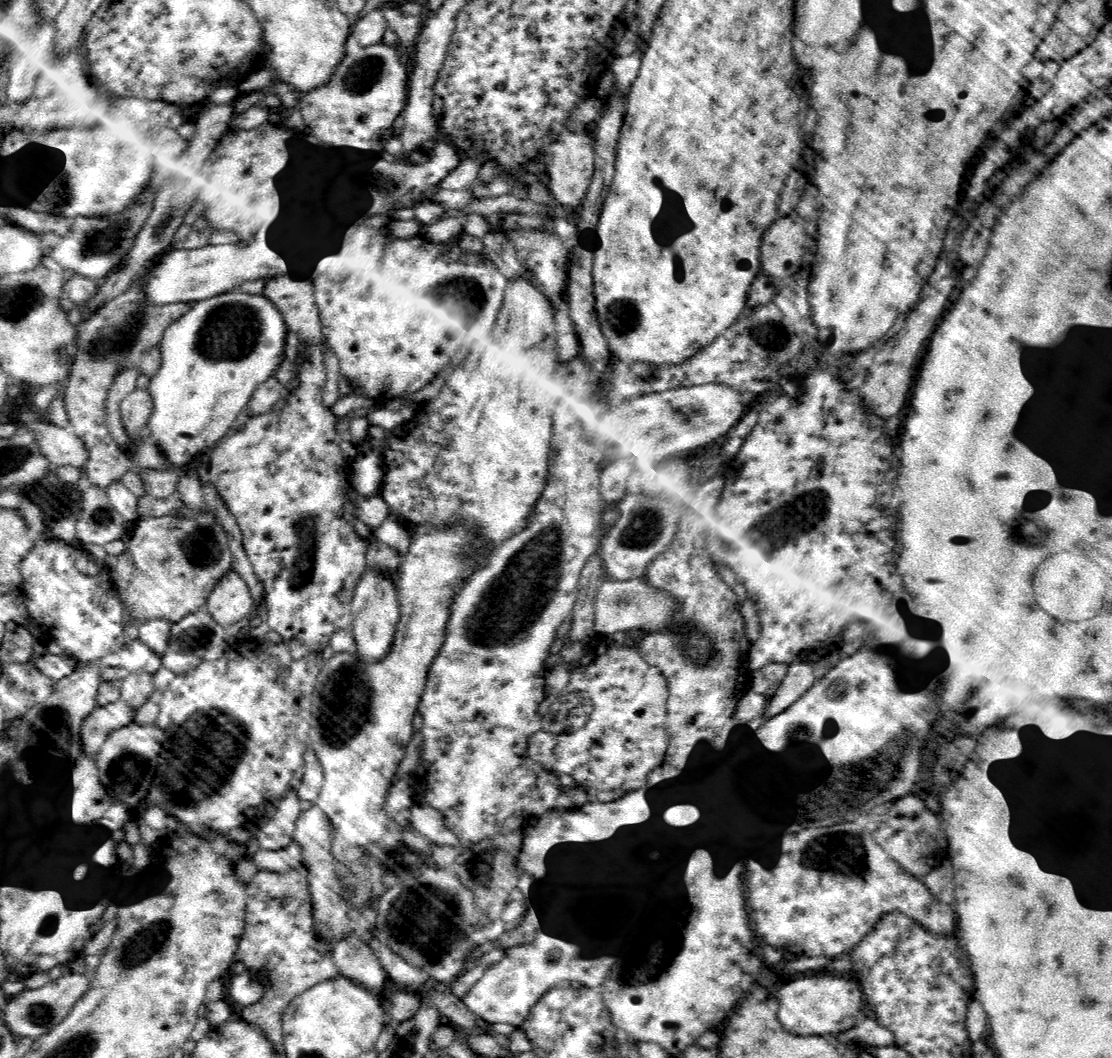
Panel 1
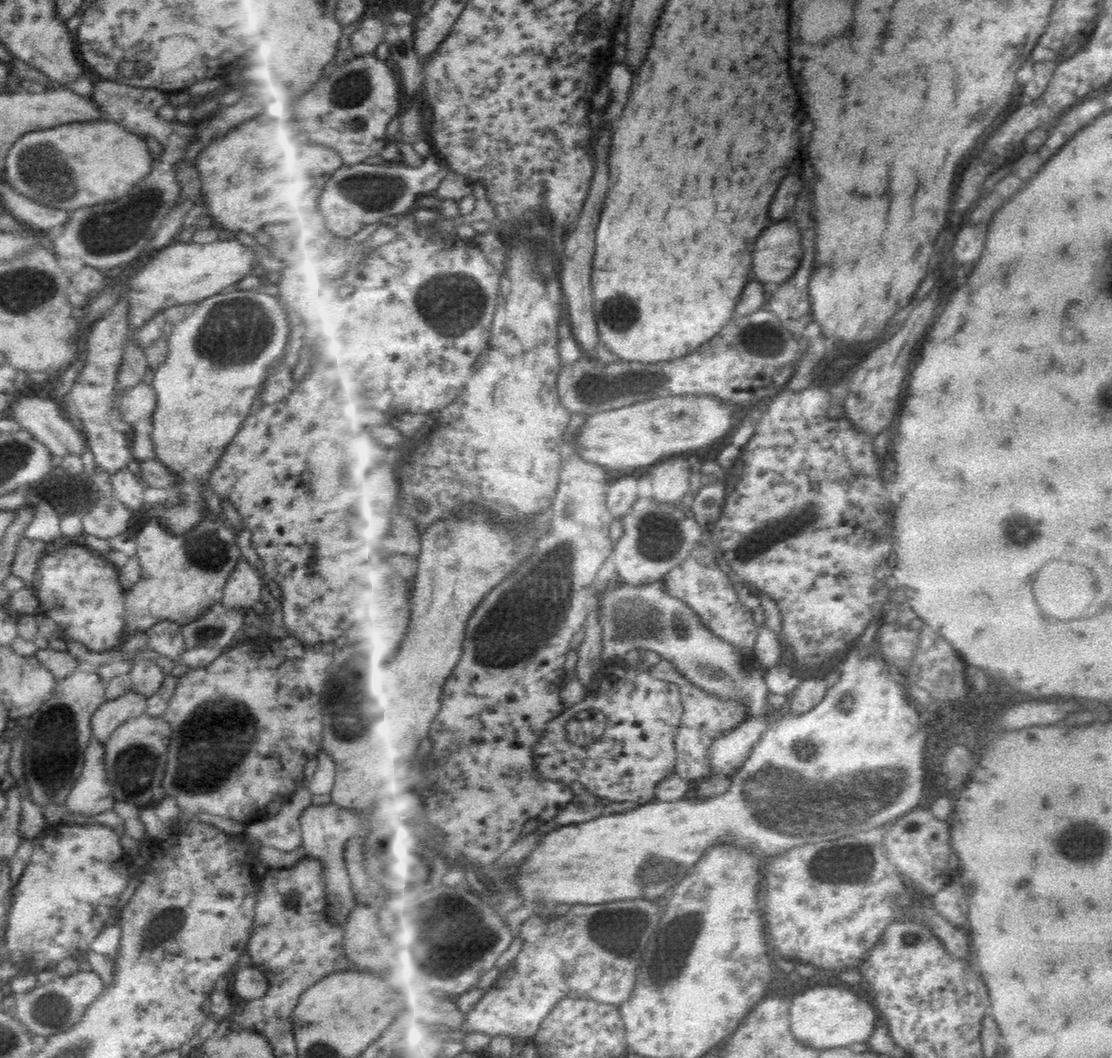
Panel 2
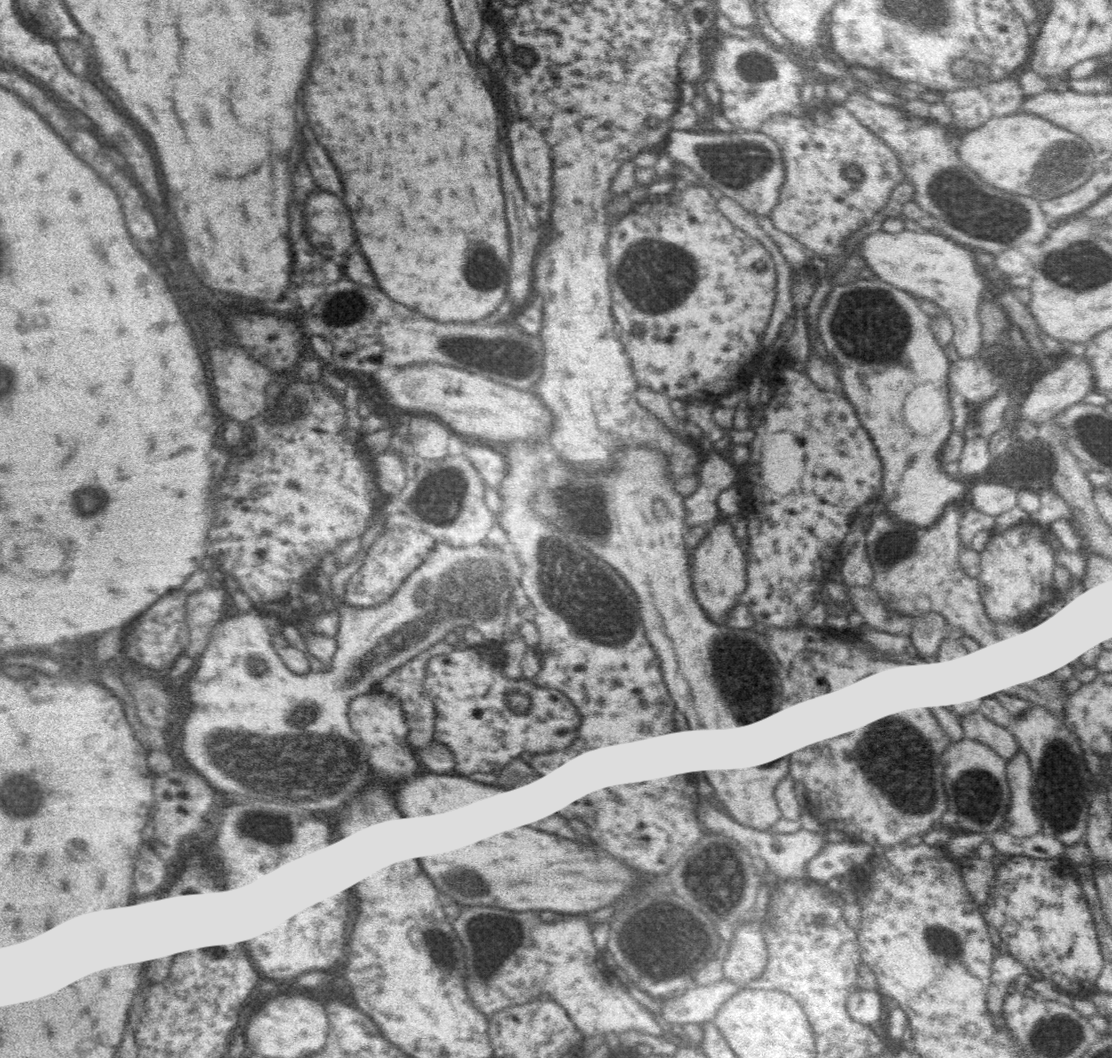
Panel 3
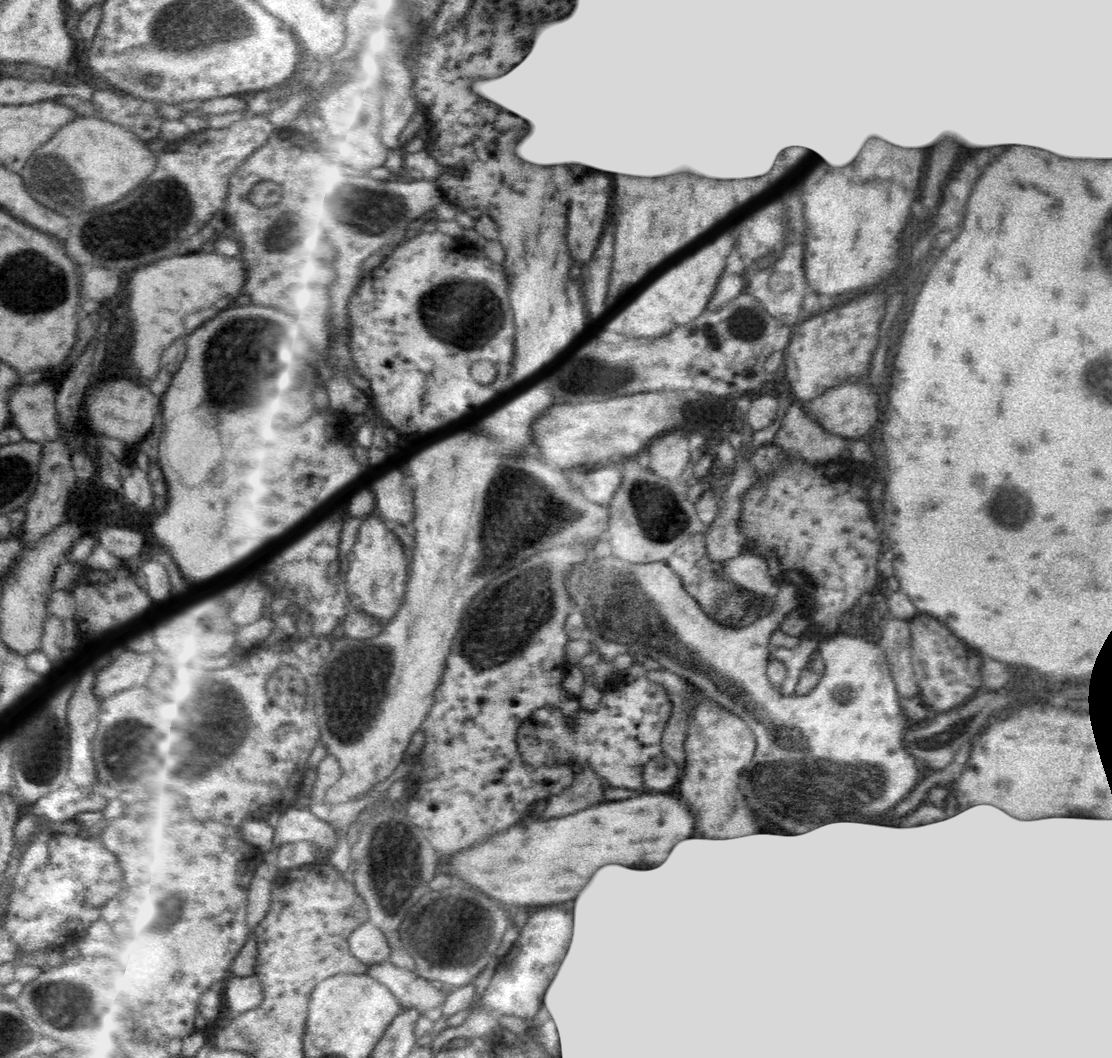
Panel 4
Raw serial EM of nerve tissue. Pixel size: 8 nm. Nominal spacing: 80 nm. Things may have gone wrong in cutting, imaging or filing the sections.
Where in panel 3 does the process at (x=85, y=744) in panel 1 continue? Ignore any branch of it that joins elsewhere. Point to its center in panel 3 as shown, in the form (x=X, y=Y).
(x=977, y=727)

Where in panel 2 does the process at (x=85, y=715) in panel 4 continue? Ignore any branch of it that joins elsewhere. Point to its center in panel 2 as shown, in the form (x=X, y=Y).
(x=90, y=795)

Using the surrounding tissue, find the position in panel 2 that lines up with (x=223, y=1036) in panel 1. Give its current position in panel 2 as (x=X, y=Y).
(x=229, y=1032)

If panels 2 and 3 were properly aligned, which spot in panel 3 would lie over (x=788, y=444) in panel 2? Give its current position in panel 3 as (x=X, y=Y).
(x=318, y=414)

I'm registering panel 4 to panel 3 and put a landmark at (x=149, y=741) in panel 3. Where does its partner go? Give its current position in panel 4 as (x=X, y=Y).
(x=948, y=778)

